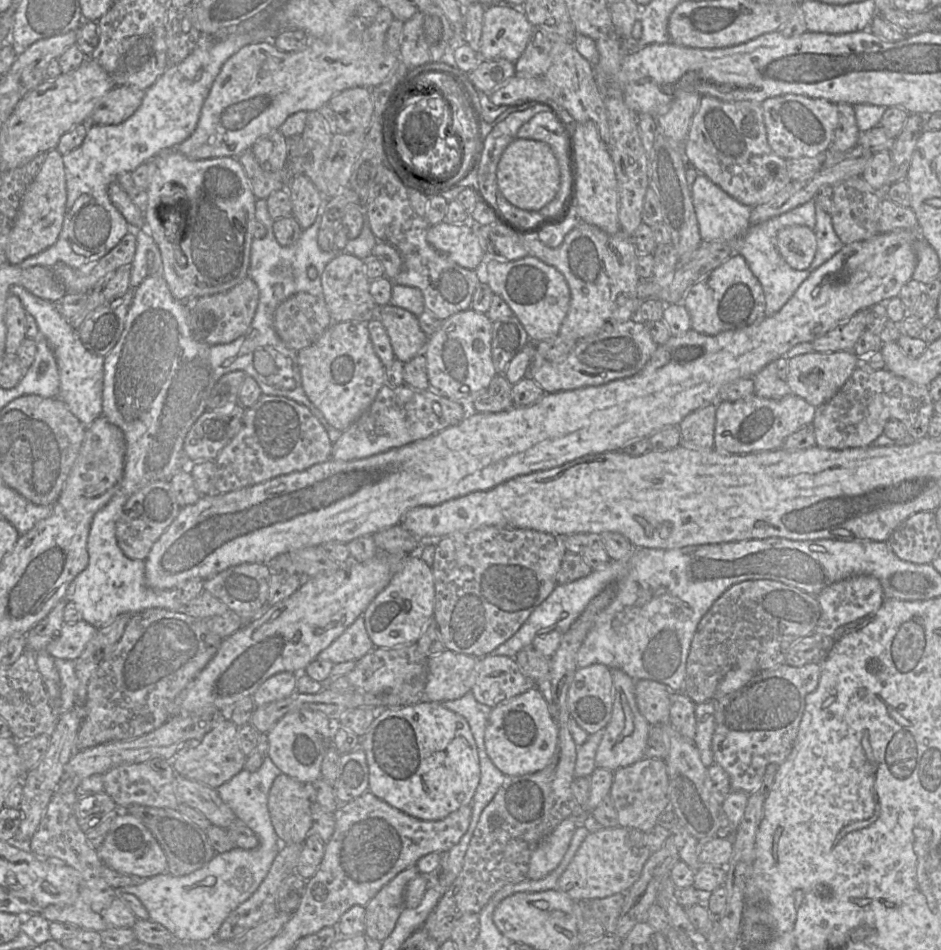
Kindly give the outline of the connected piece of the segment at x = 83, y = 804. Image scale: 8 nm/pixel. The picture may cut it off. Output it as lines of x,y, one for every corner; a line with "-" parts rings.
105,791
80,792
74,805
74,814
78,825
86,834
115,809
115,802

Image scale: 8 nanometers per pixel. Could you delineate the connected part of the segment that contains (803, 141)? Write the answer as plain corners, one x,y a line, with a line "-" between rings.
786,94
761,103
768,144
783,159
822,156
830,147
837,124
837,105
821,98

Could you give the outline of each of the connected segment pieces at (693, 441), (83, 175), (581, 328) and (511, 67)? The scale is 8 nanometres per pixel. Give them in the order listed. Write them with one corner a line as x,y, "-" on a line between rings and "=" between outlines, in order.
717,402
703,406
688,414
678,425
681,445
690,449
714,448
=
260,25
243,34
229,34
212,41
204,37
204,43
198,45
181,63
168,66
165,72
145,92
138,109
124,122
118,125
88,124
87,134
82,144
62,155
66,178
66,210
63,226
57,241
42,252
30,256
15,265
21,269
33,266
44,266
49,269
57,262
64,262
72,268
81,268
91,262
99,260
113,249
128,233
129,224
111,202
108,187
116,182
122,172
131,173
139,165
151,160
160,152
175,149
178,144
187,139
195,130
202,106
207,98
213,81
220,72
222,65
242,47
265,40
273,40
277,29
271,25
=
582,222
557,248
545,246
538,238
524,238
524,246
529,255
556,268
569,286
570,305
560,326
560,336
579,340
595,334
610,321
626,322
636,315
643,301
637,295
637,250
633,238
623,230
610,235
=
480,59
477,67
467,73
469,81
481,92
490,93
515,75
515,64
506,59

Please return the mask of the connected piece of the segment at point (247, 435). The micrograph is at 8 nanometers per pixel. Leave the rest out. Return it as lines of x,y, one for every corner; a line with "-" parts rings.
263,394
254,405
245,408
239,432
214,460
216,490
224,494
306,470
330,459
332,448
327,431
308,408
285,397

